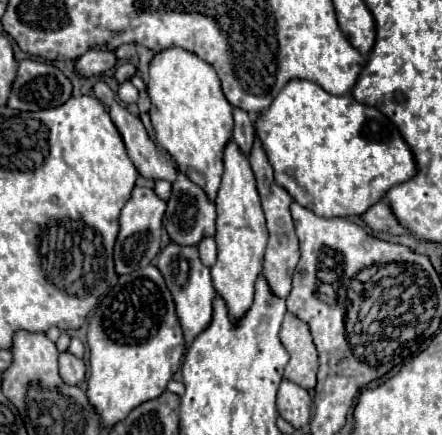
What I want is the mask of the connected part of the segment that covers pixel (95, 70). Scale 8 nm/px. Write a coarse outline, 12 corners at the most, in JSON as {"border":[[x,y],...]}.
{"border":[[90,49],[76,61],[84,77],[98,77],[118,63],[114,51]]}

